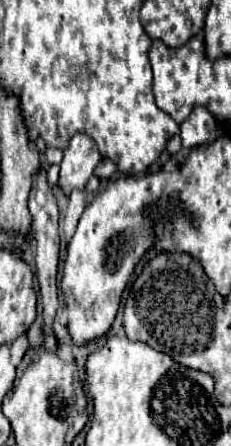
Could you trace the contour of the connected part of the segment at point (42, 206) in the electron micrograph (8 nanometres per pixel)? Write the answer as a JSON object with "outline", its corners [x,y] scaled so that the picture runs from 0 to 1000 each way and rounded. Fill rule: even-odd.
{"outline":[[[182,372],[156,395],[147,395],[147,439],[130,462],[130,484],[139,484],[139,525],[165,543],[156,561],[156,619],[173,637],[173,659],[182,659],[182,691],[190,691],[190,744],[216,744],[225,713],[251,691],[251,659],[242,659],[242,614],[251,614],[251,583],[260,583],[260,529],[251,529],[251,457],[225,430],[225,417],[199,404],[199,377]]]}

